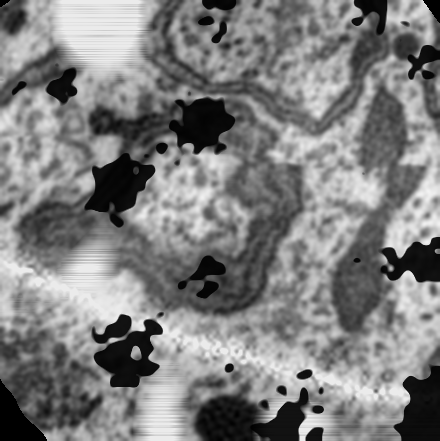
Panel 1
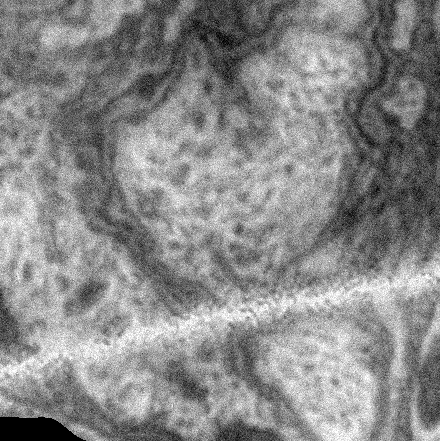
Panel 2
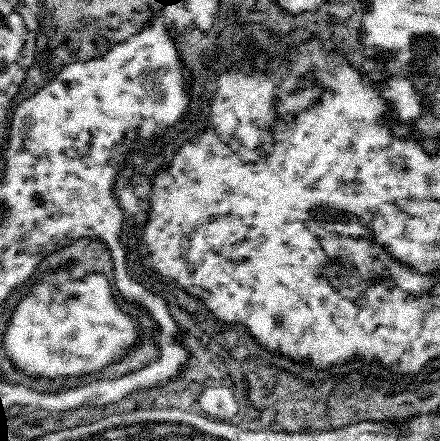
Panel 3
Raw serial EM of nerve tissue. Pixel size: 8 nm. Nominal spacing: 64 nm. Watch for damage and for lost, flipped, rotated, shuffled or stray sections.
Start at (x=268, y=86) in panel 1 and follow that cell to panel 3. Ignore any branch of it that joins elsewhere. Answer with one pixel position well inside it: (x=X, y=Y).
(x=60, y=326)

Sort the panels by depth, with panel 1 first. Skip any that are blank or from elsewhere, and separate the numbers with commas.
1, 2, 3

